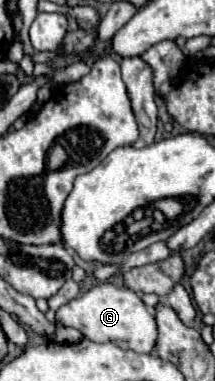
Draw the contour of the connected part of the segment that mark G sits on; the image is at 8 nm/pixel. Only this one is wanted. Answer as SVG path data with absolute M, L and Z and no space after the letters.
M101 282L77 298L69 300L55 312L55 320L61 326L73 326L93 342L113 342L121 348L149 354L157 340L157 324L153 314L147 310L143 300L125 286Z

